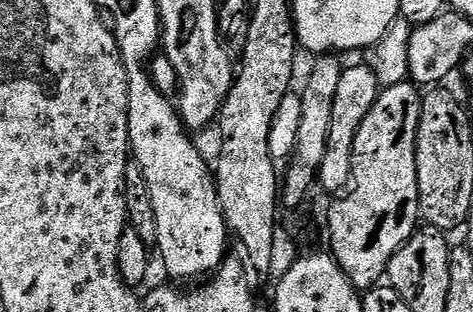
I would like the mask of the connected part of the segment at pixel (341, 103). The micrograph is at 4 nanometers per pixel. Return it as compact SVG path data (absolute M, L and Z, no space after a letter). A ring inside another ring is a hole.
M367 64L345 67L342 72L342 82L337 90L333 108L333 122L328 132L328 145L324 150L324 160L319 170L319 185L330 192L332 196L345 191L351 183L351 152L355 144L356 132L368 116L368 109L378 98L380 85L376 74Z

